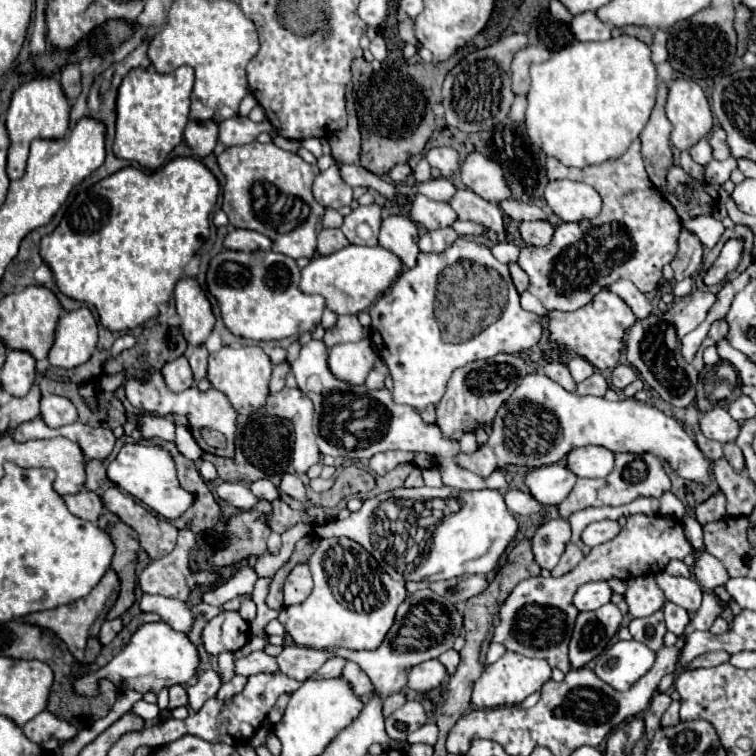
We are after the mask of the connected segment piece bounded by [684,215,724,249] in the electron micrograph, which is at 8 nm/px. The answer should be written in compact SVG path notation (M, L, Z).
M712 215L694 217L694 219L686 221L684 225L686 225L692 233L696 233L696 235L700 237L702 245L708 247L708 249L712 249L712 247L718 243L720 235L724 233L724 225L722 225L718 219L714 219Z

